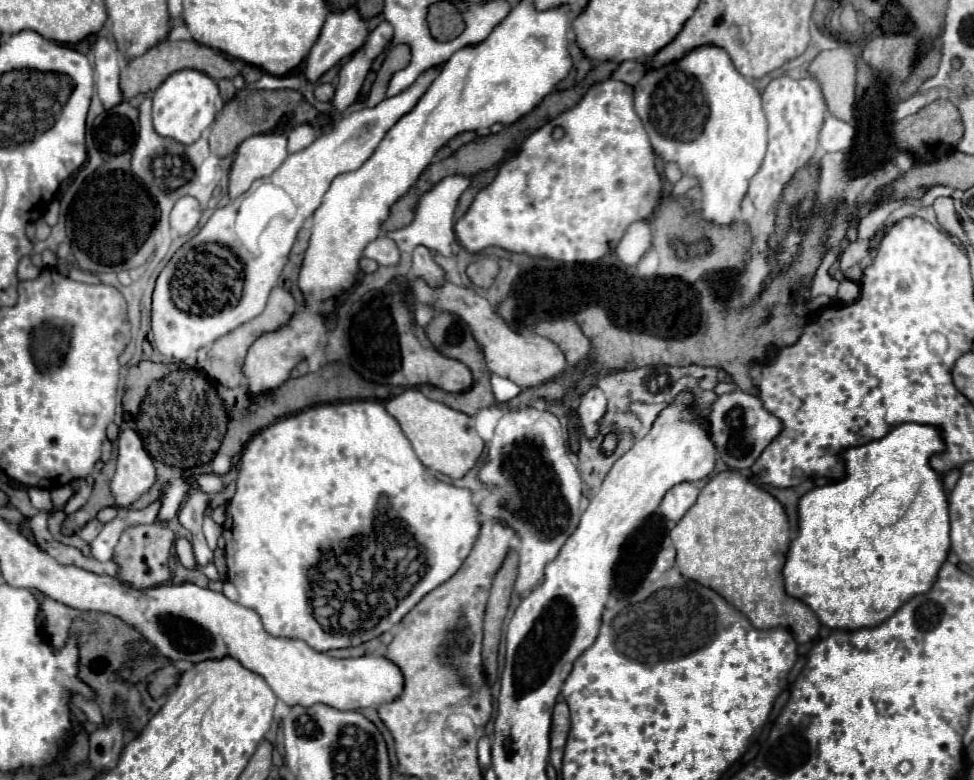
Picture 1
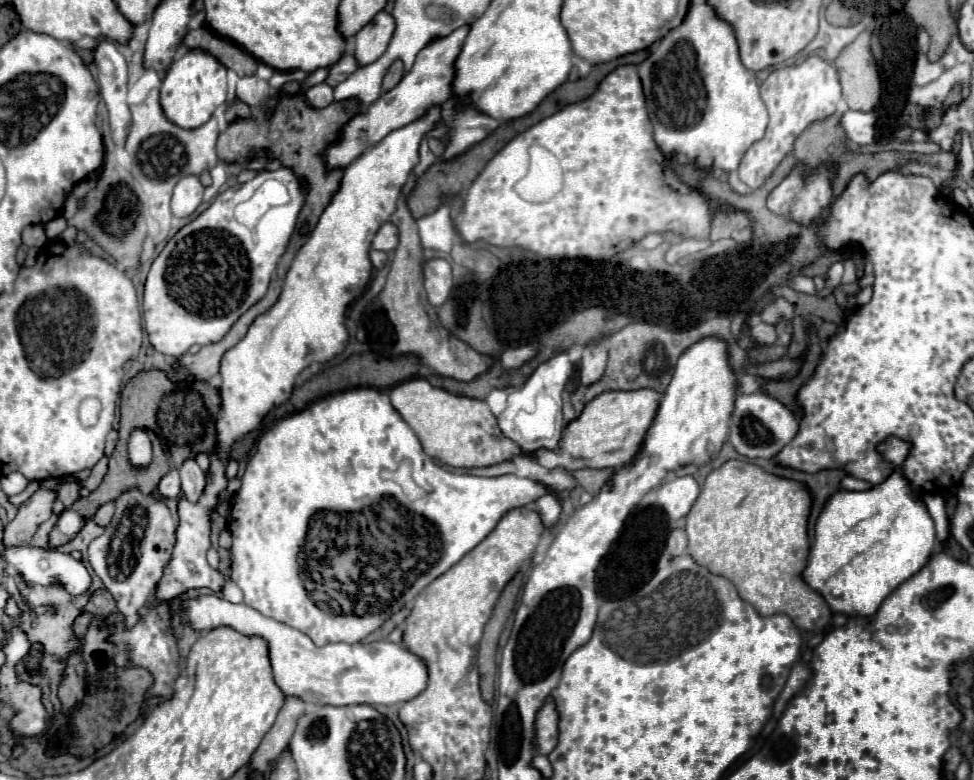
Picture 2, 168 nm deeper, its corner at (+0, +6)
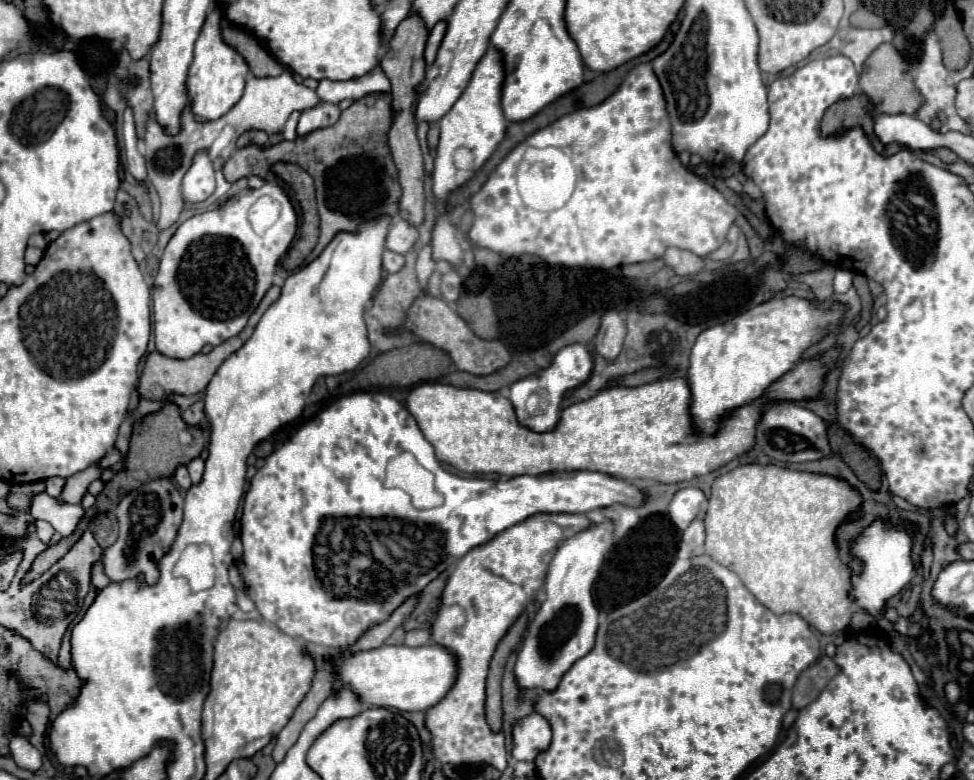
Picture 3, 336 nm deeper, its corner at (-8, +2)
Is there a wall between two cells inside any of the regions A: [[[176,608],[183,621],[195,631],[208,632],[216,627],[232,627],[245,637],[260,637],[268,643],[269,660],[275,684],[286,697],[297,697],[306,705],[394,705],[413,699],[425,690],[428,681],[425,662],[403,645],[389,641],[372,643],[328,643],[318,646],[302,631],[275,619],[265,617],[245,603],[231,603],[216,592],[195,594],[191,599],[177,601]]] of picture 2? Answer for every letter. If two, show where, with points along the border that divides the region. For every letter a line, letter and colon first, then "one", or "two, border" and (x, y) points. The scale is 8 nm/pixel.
A: one

